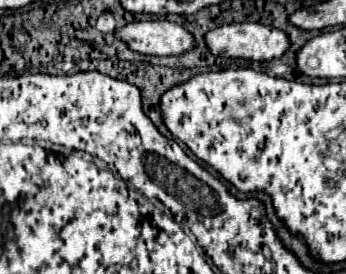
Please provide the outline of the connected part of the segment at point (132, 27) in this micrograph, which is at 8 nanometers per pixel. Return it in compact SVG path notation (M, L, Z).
M133 21L117 31L129 49L143 55L181 55L195 47L195 37L173 21Z

